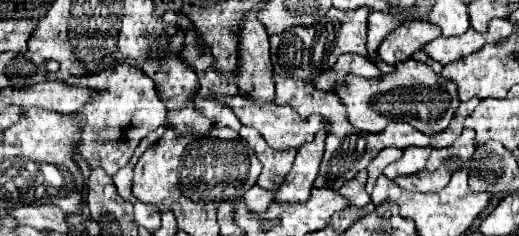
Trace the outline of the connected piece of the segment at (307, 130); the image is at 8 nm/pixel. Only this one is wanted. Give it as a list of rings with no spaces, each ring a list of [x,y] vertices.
[[[232,95],[232,97],[218,97],[222,103],[228,103],[228,107],[234,109],[236,117],[240,119],[242,125],[246,127],[254,127],[262,133],[262,137],[268,141],[268,145],[272,149],[284,151],[284,149],[292,149],[292,147],[300,147],[302,143],[308,143],[314,139],[314,135],[322,129],[330,131],[330,123],[324,121],[318,115],[312,115],[310,119],[300,119],[300,115],[290,107],[290,105],[276,105],[276,103],[260,103],[260,101],[252,101],[242,97],[242,95]]]

